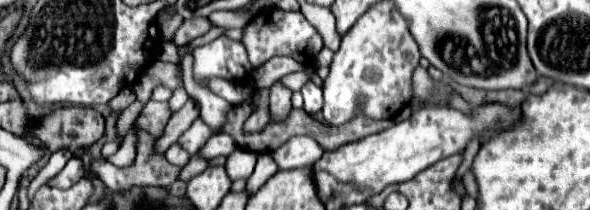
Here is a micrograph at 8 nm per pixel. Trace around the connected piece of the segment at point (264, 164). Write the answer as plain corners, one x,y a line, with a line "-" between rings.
258,154
258,164
256,164
256,170
254,174
248,178
248,184
246,184
246,190
248,192
256,192
262,184
266,184
266,180
270,176
274,176
278,172
278,164
272,160
270,154

